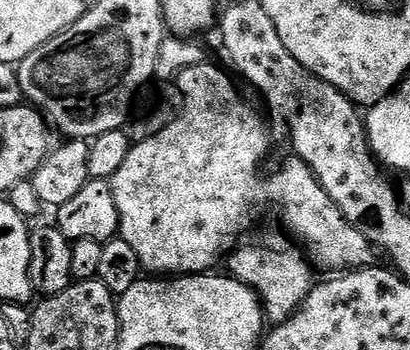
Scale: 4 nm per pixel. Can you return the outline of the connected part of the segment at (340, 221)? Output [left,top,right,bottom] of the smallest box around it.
[110,65,372,275]

